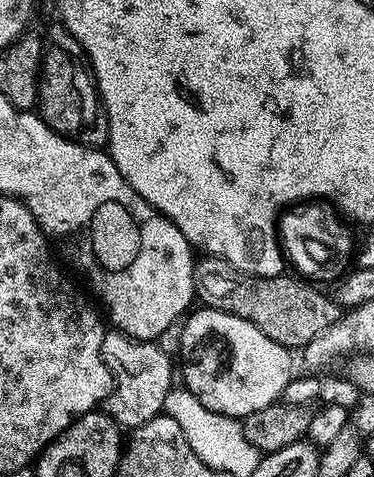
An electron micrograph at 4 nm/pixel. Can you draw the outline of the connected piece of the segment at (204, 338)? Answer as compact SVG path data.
M204 306L198 307L198 309L198 312L196 310L190 311L184 317L185 325L183 326L182 346L179 353L179 376L180 379L181 376L185 379L182 380L184 387L188 388L191 394L195 394L195 398L199 398L199 402L203 402L203 406L207 406L207 410L215 410L219 414L234 418L243 418L247 414L255 414L255 410L263 410L267 406L278 403L284 397L285 387L289 385L289 381L295 375L295 369L293 369L293 360L295 364L294 353L288 348L279 346L279 342L271 342L271 338L267 338L267 334L263 334L263 330L251 326L251 322L243 322L243 318L235 318L235 314L227 314Z

